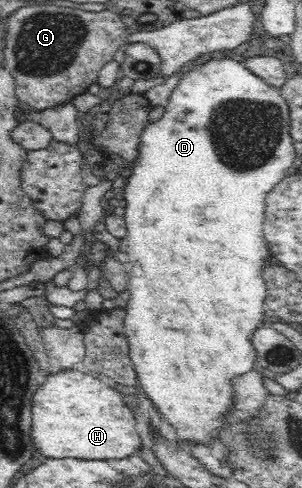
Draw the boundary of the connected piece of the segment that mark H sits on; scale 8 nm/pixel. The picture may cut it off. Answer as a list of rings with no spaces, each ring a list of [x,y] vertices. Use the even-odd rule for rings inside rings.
[[[64,369],[50,374],[33,396],[33,442],[47,458],[113,460],[138,454],[141,437],[135,429],[135,415],[122,393],[97,374]]]

